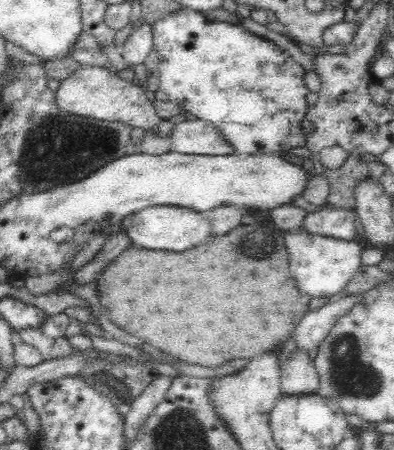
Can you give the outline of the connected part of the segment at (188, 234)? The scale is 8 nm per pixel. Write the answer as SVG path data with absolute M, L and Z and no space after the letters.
M158 205L148 207L133 214L132 226L127 229L131 244L148 248L148 250L170 250L170 252L182 252L198 242L206 240L210 234L208 220L204 220L202 214L179 206Z

